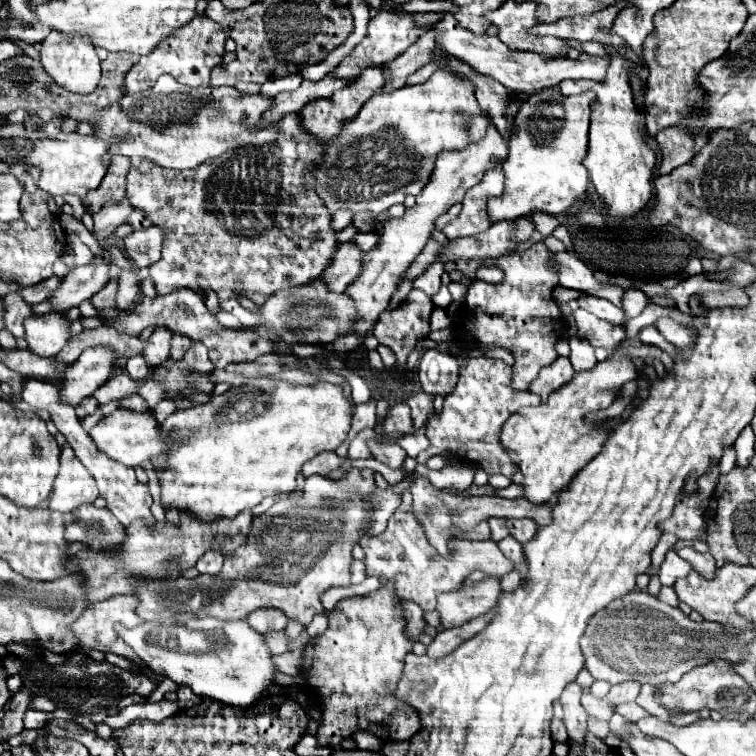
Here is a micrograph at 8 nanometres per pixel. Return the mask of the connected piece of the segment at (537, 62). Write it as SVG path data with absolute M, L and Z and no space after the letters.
M427 12L427 14L415 14L415 22L419 26L433 26L437 32L437 44L457 60L469 64L475 68L479 74L489 76L497 82L501 82L507 90L511 92L521 92L521 94L535 94L545 88L557 86L565 78L589 78L595 82L603 82L607 74L607 58L603 56L589 56L581 54L577 60L571 60L567 56L559 58L543 58L541 54L535 52L523 52L523 50L511 50L507 44L503 44L497 36L487 36L487 34L471 34L467 28L459 26L453 14L443 14L443 12Z

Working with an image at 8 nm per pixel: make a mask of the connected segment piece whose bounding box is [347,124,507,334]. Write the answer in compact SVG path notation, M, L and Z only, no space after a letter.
M493 124L489 126L483 140L469 144L467 148L457 150L457 152L445 150L445 152L437 154L437 162L435 162L431 180L423 188L423 192L417 196L415 206L405 210L405 214L399 220L391 218L383 224L377 246L363 256L363 274L353 284L347 286L347 294L355 300L357 310L363 316L363 322L357 324L355 328L351 328L351 332L365 334L371 328L371 324L379 318L379 314L389 308L391 298L397 292L405 272L409 270L415 256L423 250L427 240L431 238L431 232L435 230L435 220L439 216L443 216L449 210L449 206L453 206L455 202L461 202L465 192L483 178L483 174L491 166L491 158L501 158L501 160L507 158L507 142L499 136L499 132Z

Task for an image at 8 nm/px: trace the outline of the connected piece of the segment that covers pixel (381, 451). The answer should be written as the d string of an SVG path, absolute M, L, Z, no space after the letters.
M367 440L367 446L375 460L379 460L391 468L401 468L403 460L407 458L407 452L397 444L377 444L373 440Z

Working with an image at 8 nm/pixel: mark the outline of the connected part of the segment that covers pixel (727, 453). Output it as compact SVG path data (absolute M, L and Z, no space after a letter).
M734 447L725 448L719 463L719 476L729 473L736 460L736 451Z

